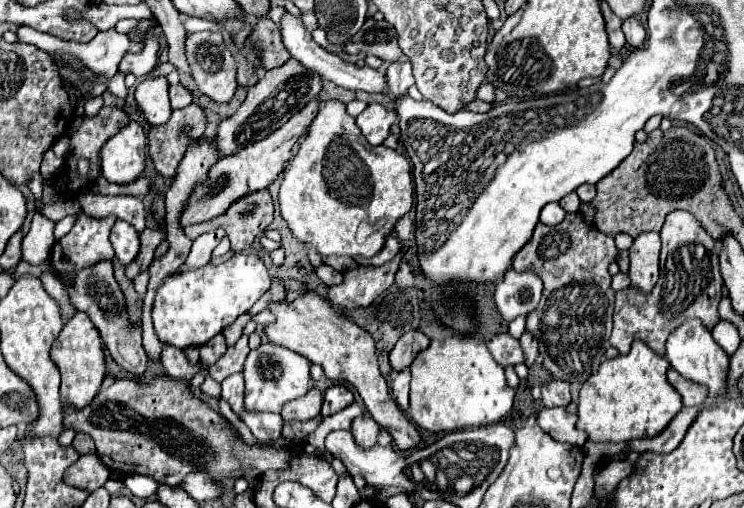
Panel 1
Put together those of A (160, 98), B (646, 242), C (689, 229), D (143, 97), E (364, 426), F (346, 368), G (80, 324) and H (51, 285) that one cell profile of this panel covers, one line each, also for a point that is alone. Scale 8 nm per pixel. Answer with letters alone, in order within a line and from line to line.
A D
B
C
E
F
G
H

